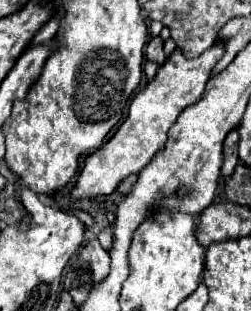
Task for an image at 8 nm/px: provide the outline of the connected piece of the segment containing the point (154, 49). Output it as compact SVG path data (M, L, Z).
M153 37L147 45L147 59L149 61L157 61L159 65L163 65L165 61L165 51L163 51L163 39L161 37Z

